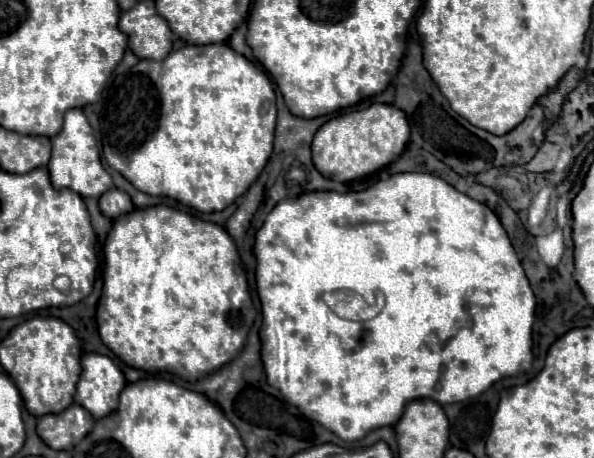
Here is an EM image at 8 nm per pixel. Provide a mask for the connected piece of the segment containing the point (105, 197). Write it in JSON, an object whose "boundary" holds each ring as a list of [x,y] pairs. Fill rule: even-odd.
{"boundary":[[[112,188],[112,190],[104,192],[98,202],[100,202],[100,212],[104,216],[112,218],[112,220],[118,218],[118,216],[122,216],[122,214],[126,214],[126,212],[134,210],[134,204],[132,204],[130,196],[126,192],[118,190],[118,188]]]}

